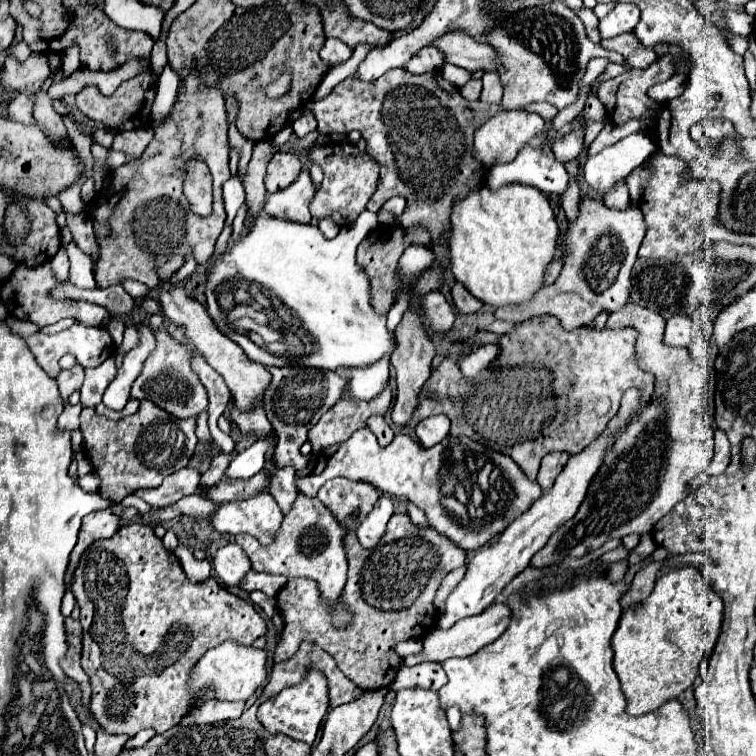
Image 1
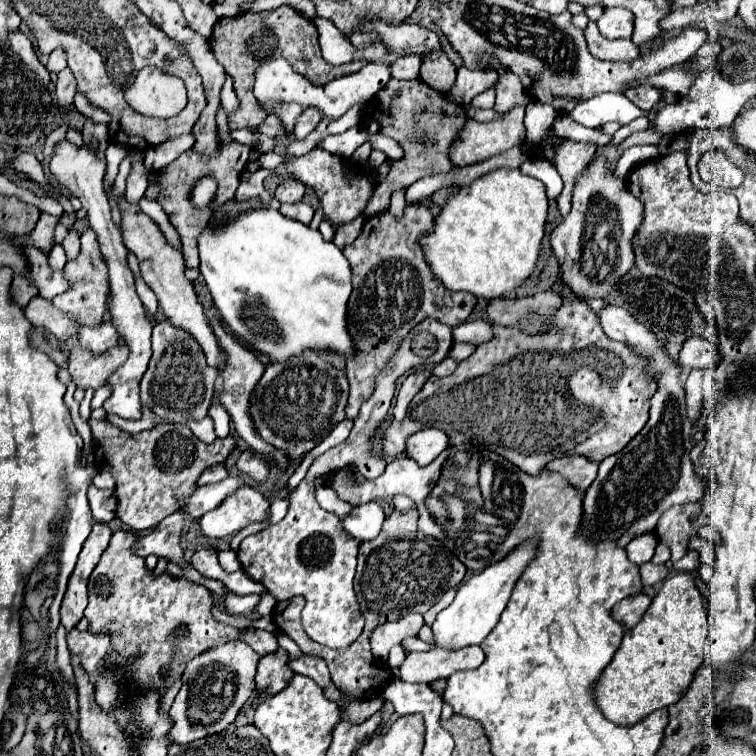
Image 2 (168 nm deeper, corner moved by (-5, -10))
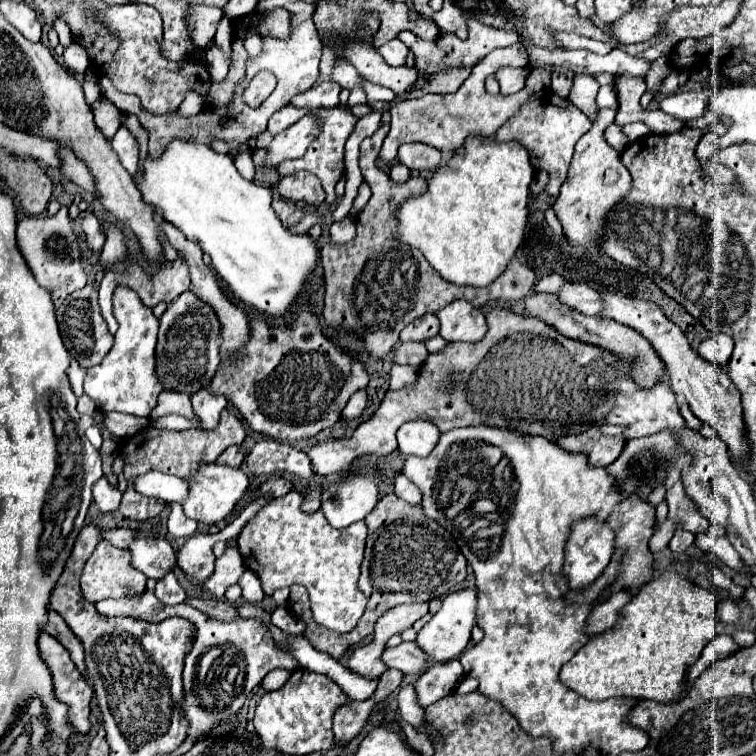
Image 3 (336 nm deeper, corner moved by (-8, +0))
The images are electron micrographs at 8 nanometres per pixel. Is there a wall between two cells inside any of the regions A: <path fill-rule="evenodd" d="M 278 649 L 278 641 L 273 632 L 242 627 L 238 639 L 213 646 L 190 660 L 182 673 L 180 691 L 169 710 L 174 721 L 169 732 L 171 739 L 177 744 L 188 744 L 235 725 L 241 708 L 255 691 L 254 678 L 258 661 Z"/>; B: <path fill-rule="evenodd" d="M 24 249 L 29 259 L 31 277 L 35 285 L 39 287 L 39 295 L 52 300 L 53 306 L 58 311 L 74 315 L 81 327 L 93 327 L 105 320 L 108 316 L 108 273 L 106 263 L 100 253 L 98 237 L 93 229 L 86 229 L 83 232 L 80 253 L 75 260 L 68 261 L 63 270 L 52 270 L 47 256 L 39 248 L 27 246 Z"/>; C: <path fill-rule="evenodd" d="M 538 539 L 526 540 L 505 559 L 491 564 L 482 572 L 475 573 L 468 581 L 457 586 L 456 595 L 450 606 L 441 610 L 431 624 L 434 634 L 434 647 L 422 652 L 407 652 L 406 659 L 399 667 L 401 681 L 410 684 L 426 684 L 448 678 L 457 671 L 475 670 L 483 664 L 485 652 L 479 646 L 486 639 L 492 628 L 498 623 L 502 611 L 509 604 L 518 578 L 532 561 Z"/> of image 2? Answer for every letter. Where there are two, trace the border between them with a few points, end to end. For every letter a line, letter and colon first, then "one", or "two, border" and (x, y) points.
A: two, border (238, 639), (245, 641), (260, 657)
B: two, border (63, 270), (63, 275), (70, 283), (70, 287), (51, 299)
C: two, border (478, 645), (466, 645), (459, 649), (434, 647)

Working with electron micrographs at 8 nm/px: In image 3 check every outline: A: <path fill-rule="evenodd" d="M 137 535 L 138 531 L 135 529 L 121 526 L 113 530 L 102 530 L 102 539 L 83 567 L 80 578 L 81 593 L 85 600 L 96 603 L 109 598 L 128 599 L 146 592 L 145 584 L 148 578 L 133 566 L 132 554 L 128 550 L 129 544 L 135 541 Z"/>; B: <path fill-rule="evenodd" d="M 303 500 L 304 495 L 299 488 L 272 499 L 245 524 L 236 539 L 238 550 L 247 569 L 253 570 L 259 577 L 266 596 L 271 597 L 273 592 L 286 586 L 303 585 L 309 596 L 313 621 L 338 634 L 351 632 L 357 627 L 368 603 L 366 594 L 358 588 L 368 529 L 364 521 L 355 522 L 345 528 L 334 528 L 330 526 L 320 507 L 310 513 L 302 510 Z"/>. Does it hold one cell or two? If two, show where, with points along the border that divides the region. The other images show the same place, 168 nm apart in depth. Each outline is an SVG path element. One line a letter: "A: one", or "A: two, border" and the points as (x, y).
A: two, border (101, 539), (107, 539), (116, 547), (127, 548)
B: one

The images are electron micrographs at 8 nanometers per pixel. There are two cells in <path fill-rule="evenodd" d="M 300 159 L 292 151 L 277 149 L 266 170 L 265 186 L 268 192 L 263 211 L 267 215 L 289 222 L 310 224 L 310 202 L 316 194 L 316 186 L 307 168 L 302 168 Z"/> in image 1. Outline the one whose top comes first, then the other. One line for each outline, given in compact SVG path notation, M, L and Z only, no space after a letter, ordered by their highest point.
M277 149L266 170L265 186L268 194L279 192L296 181L302 163L292 151Z
M302 168L300 174L297 175L296 181L293 181L287 188L268 194L263 211L274 218L286 219L289 222L298 222L300 224L310 224L312 220L310 202L313 201L315 194L316 186L311 178L311 174L307 168Z

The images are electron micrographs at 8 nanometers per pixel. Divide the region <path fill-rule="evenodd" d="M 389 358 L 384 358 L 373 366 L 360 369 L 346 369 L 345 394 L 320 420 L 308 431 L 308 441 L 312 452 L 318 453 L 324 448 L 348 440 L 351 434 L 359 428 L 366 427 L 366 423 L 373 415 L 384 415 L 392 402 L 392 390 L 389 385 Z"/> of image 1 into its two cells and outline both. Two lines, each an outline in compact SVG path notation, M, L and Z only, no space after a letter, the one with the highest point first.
M384 358L373 364L373 366L346 369L345 395L352 400L374 400L389 385L389 366L389 358Z
M391 385L371 401L352 400L345 394L320 420L308 431L308 441L312 452L318 453L324 448L348 440L351 434L366 423L373 415L384 415L392 402Z

